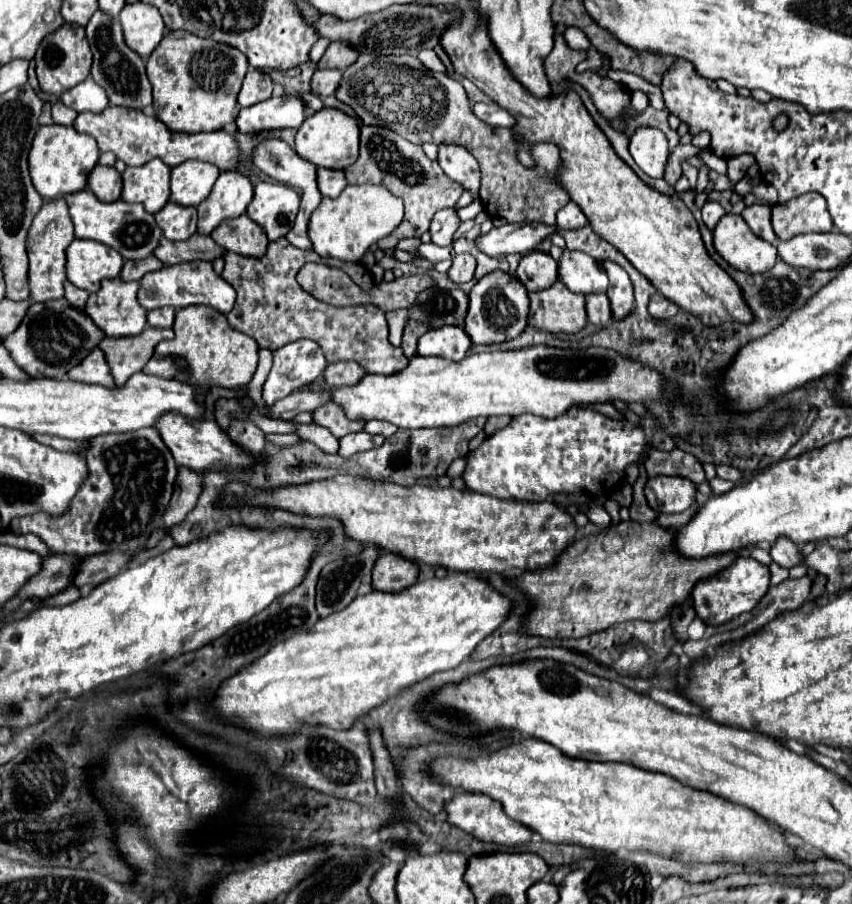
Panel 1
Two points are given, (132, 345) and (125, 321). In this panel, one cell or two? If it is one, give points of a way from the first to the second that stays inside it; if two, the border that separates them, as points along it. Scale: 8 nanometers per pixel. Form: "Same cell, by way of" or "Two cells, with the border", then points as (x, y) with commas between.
Two cells, with the border (106, 337), (137, 336), (137, 334), (141, 334), (141, 332), (148, 326)

